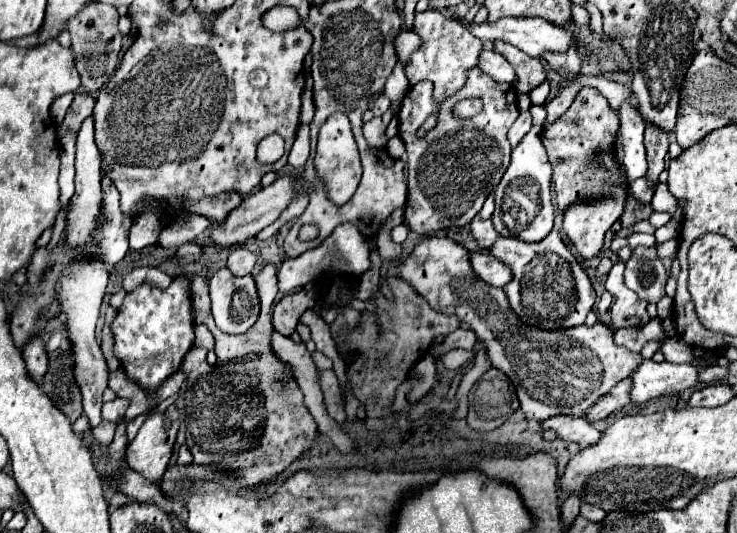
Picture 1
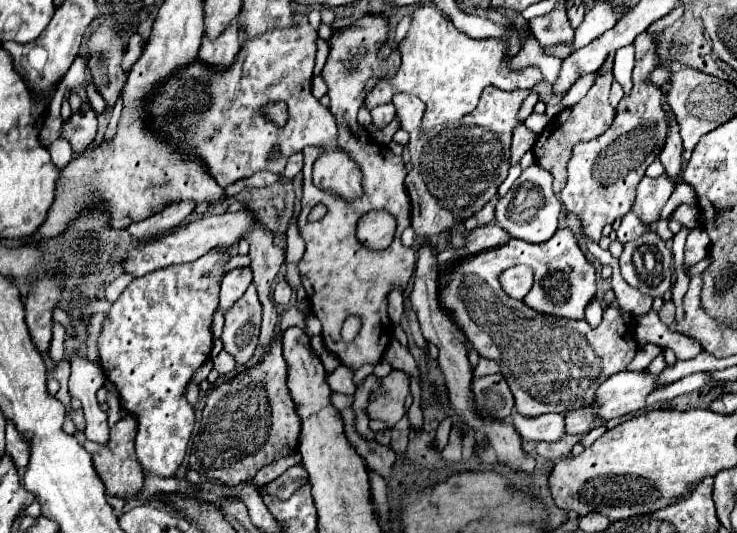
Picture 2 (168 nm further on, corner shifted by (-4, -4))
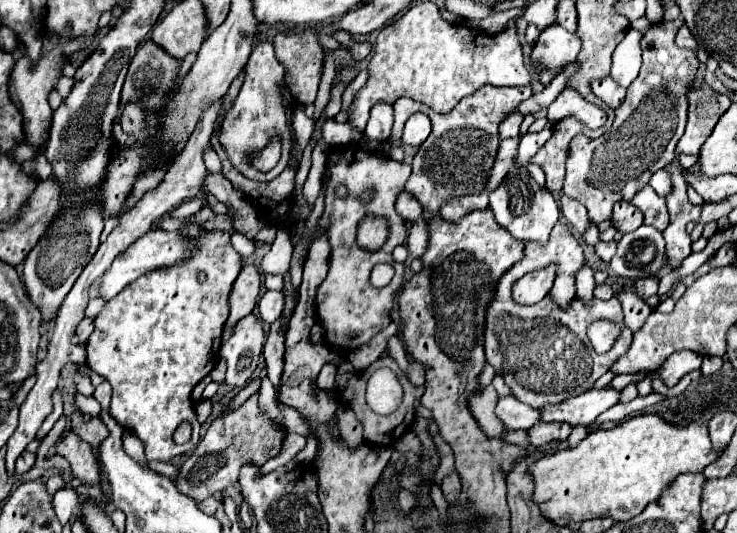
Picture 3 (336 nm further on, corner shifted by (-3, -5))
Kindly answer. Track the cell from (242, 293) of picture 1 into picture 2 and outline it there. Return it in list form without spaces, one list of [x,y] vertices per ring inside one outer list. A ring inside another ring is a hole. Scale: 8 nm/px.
[[[250,285],[244,293],[244,297],[240,297],[240,301],[236,301],[236,305],[232,305],[232,309],[226,311],[226,325],[224,325],[224,333],[222,333],[222,343],[224,349],[236,357],[238,365],[244,365],[256,351],[258,347],[258,333],[260,333],[260,319],[262,319],[262,307],[258,301],[258,293],[256,287]]]

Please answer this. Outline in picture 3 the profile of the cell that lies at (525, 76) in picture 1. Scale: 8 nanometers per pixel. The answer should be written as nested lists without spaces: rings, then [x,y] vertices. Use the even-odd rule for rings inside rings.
[[[511,114],[507,116],[501,124],[499,124],[499,138],[505,140],[505,138],[517,138],[519,136],[519,126],[523,122],[523,116],[521,114]]]

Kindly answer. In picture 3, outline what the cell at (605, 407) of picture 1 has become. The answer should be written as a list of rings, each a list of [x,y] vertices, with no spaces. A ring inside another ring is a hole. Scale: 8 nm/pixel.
[[[541,422],[539,426],[533,426],[527,432],[527,438],[533,446],[543,446],[553,440],[567,440],[569,434],[571,434],[571,426],[563,422]]]

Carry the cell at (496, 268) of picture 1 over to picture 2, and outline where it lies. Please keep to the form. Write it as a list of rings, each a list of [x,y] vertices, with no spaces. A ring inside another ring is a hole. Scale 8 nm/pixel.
[[[518,265],[500,273],[500,285],[512,299],[522,299],[532,287],[532,279],[532,269],[526,265]]]

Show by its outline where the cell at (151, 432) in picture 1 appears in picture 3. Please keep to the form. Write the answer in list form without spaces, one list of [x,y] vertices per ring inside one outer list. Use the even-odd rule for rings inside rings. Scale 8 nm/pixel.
[[[185,224],[179,228],[187,240],[195,238],[199,230],[203,230],[203,246],[199,246],[199,252],[195,250],[195,254],[189,254],[189,258],[177,266],[151,270],[127,284],[127,288],[111,298],[97,314],[93,320],[95,332],[85,344],[87,366],[101,374],[113,388],[109,408],[111,416],[143,440],[147,460],[167,462],[173,456],[195,448],[199,442],[199,422],[191,402],[191,392],[195,384],[199,384],[219,362],[221,332],[229,314],[229,292],[241,270],[241,256],[233,250],[229,232],[205,230],[199,224]],[[201,272],[207,276],[203,282],[197,278]],[[183,422],[191,424],[193,434],[187,444],[179,446],[173,442],[173,432]]]

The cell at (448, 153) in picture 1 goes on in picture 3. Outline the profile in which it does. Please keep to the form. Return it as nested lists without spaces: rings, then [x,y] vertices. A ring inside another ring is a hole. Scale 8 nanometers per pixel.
[[[483,86],[475,90],[475,94],[469,94],[463,98],[451,112],[437,114],[429,106],[423,106],[411,98],[399,98],[393,104],[395,118],[399,114],[413,114],[423,112],[431,118],[433,132],[431,136],[421,144],[419,152],[413,158],[413,172],[411,178],[405,184],[405,190],[415,194],[415,198],[421,202],[421,206],[433,214],[439,212],[439,206],[445,200],[463,196],[463,194],[479,194],[485,190],[485,180],[489,176],[489,170],[495,162],[495,154],[499,148],[499,124],[507,118],[507,114],[519,106],[523,100],[531,96],[531,86]]]

